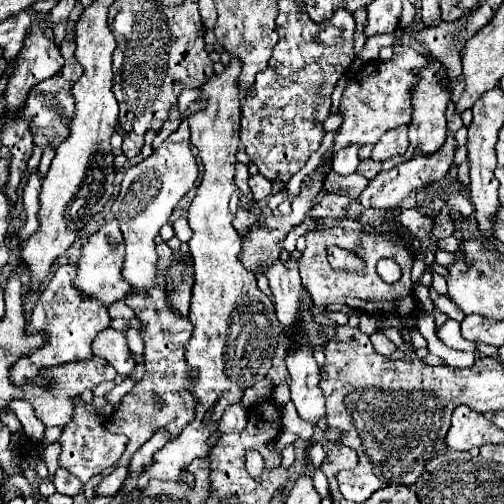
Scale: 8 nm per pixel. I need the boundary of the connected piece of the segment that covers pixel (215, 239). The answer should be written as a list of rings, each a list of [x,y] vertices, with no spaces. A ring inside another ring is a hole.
[[[231,57],[223,73],[211,75],[201,87],[197,103],[205,107],[189,115],[191,143],[203,163],[203,179],[197,187],[197,195],[189,207],[189,225],[193,237],[189,241],[193,257],[193,297],[191,297],[191,323],[195,327],[191,341],[187,343],[187,363],[199,371],[197,383],[191,387],[197,397],[195,419],[181,431],[177,439],[167,443],[159,453],[155,453],[155,465],[143,473],[139,479],[139,489],[147,485],[149,479],[173,479],[177,481],[183,465],[191,463],[195,457],[207,457],[207,437],[217,429],[217,421],[227,405],[239,403],[243,391],[253,387],[257,381],[265,379],[273,353],[279,345],[283,329],[279,329],[279,319],[275,315],[273,301],[257,287],[255,275],[241,263],[241,237],[233,227],[233,219],[239,209],[239,187],[233,181],[235,175],[235,155],[239,151],[239,121],[241,121],[241,97],[239,87],[241,61]],[[211,413],[211,421],[203,425],[203,417]]]

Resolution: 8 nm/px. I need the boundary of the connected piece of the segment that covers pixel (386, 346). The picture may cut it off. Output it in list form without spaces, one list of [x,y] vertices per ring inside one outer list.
[[[373,333],[371,335],[371,343],[373,343],[375,351],[377,353],[383,353],[383,355],[393,355],[397,351],[397,347],[383,333]]]

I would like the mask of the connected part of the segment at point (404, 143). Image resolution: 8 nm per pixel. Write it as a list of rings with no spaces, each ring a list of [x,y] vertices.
[[[401,125],[401,127],[395,127],[391,131],[387,131],[379,143],[373,147],[373,153],[371,157],[375,161],[385,161],[389,157],[395,157],[395,155],[405,155],[409,147],[409,139],[407,139],[407,125]]]

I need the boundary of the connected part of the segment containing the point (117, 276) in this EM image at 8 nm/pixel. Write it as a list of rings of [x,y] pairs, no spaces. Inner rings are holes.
[[[107,221],[101,225],[87,241],[87,245],[81,251],[81,261],[79,261],[79,273],[75,279],[75,287],[79,287],[83,293],[93,295],[95,299],[103,301],[103,305],[111,305],[113,301],[125,299],[127,295],[127,281],[123,281],[121,275],[121,265],[123,265],[123,237],[119,233],[117,221]]]

